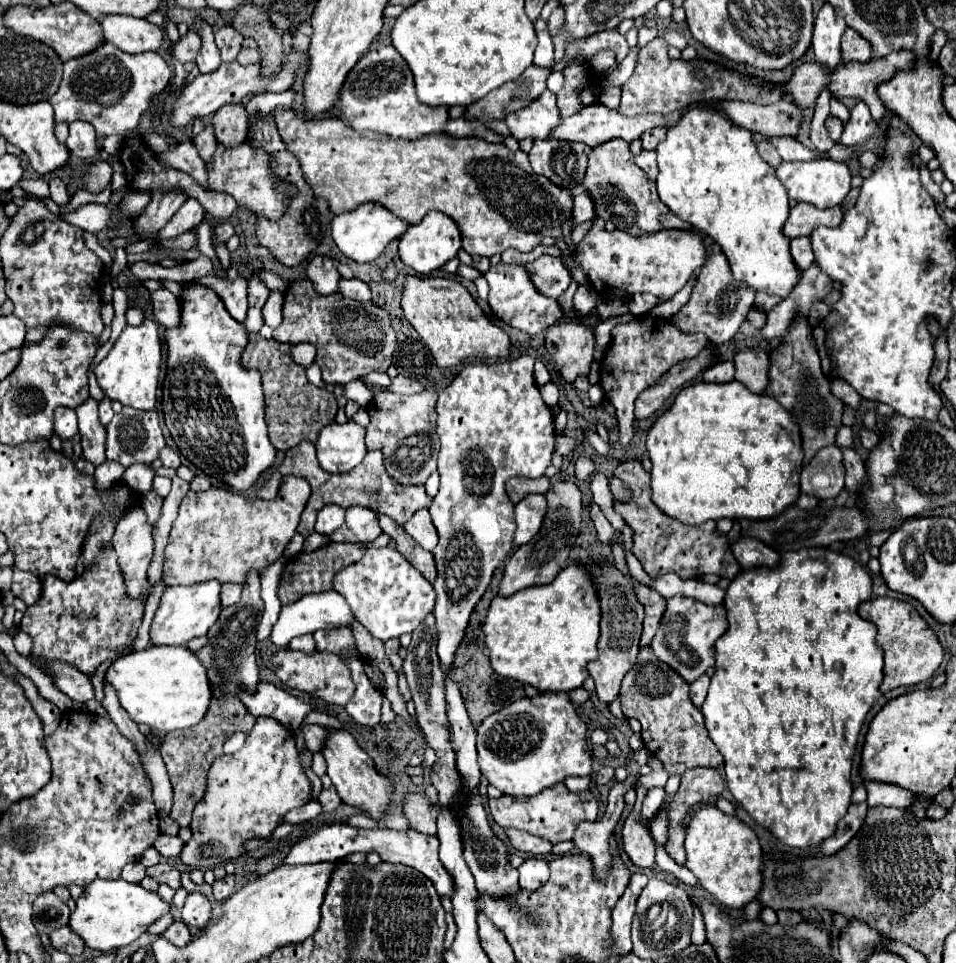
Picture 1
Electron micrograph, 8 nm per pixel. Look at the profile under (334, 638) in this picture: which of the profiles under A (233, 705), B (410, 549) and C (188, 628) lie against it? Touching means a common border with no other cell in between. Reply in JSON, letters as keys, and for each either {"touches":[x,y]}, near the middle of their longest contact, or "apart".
{"A":"apart","B":"apart","C":"apart"}

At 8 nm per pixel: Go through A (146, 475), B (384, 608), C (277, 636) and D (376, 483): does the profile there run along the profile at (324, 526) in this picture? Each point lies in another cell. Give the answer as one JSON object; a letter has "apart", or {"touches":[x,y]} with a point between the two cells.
{"A":"apart","B":"apart","C":"apart","D":{"touches":[322,508]}}

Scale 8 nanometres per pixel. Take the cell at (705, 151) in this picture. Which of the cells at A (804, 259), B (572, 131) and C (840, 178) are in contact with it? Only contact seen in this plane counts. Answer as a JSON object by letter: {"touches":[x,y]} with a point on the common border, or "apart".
{"A":{"touches":[792,258]},"B":{"touches":[677,119]},"C":{"touches":[783,184]}}

